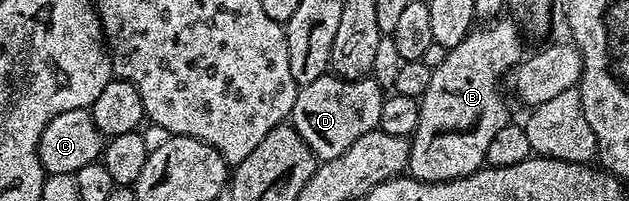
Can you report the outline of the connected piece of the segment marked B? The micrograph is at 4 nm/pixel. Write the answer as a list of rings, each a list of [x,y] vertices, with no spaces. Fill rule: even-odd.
[[[495,19],[484,25],[487,25],[484,29],[472,28],[467,37],[457,43],[457,47],[447,50],[444,62],[431,71],[429,87],[425,87],[422,97],[418,98],[419,122],[410,138],[411,154],[406,168],[406,172],[417,181],[431,184],[452,181],[473,175],[478,169],[484,168],[493,135],[497,135],[497,131],[501,131],[501,127],[512,120],[507,101],[503,98],[501,82],[510,70],[524,60],[524,38],[510,19]]]

